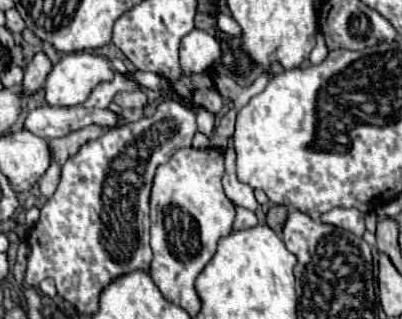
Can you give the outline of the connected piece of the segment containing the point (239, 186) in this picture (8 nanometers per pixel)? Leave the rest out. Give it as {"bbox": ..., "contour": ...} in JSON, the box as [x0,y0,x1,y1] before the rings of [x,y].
{"bbox":[223,148,257,210],"contour":[[[233,148],[225,150],[223,190],[225,190],[225,196],[233,202],[233,206],[245,206],[247,210],[255,210],[257,208],[257,200],[253,196],[253,188],[237,180],[237,174],[235,174],[235,152],[233,152]]]}

